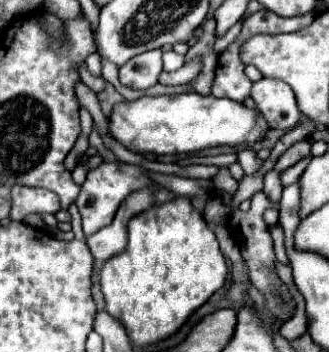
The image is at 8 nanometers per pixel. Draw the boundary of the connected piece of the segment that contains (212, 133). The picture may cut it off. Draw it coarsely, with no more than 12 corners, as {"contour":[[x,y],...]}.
{"contour":[[143,96],[109,132],[131,152],[261,142],[259,110],[229,98]]}

